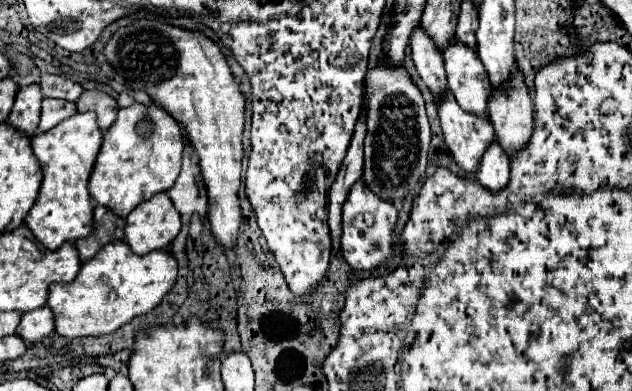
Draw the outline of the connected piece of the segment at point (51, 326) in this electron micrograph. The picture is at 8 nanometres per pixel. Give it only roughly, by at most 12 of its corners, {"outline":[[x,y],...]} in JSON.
{"outline":[[49,306],[25,312],[17,334],[39,342],[55,332]]}

